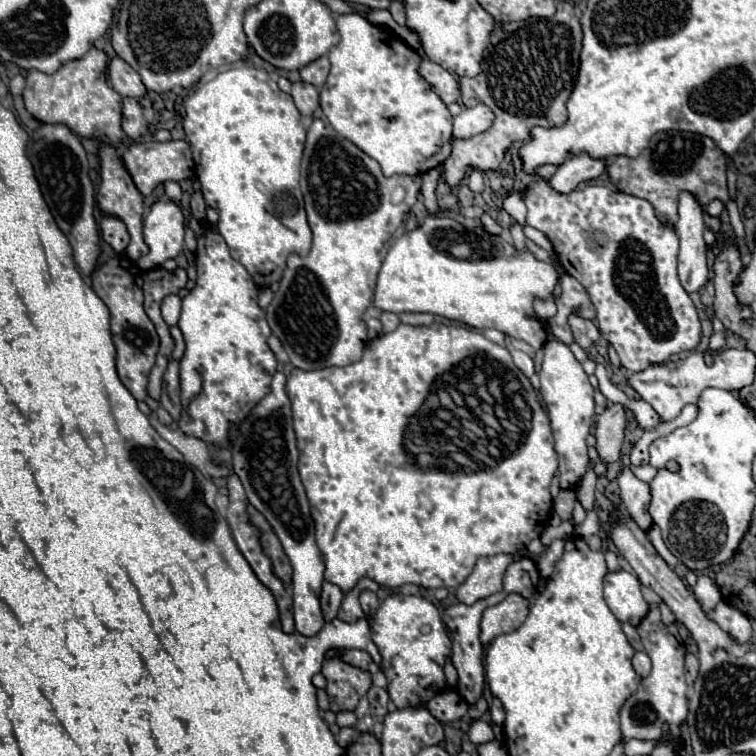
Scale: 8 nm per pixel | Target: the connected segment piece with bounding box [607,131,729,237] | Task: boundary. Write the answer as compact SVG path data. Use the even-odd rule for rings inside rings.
M663 131L651 139L651 145L637 159L625 159L625 157L613 159L607 165L607 175L609 175L609 181L621 193L649 201L655 209L657 219L667 227L675 227L675 223L677 223L679 193L689 191L691 195L695 195L695 199L703 207L705 227L711 229L715 233L715 237L719 237L721 235L721 219L709 215L707 205L715 199L719 199L721 203L729 201L725 167L727 167L725 155L713 143L713 139L709 139L705 135L697 135L697 133Z

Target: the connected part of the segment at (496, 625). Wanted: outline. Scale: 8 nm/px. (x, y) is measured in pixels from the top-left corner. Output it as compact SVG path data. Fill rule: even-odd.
M509 593L501 603L487 607L481 619L481 641L491 643L497 635L515 631L529 615L529 601L523 595Z

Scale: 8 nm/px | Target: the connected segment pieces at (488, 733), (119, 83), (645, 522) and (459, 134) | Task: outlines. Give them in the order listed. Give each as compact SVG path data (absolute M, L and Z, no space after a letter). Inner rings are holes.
M473 719L471 725L469 725L467 735L469 735L471 743L481 745L481 743L487 743L487 741L493 739L493 729L491 729L491 725L489 725L487 721L483 721L483 719Z
M113 57L109 61L107 71L109 71L111 87L119 95L123 95L123 97L141 97L141 95L145 95L145 85L141 83L141 77L121 57Z
M623 467L619 475L619 489L625 511L637 521L641 529L649 529L653 525L649 515L649 499L651 499L651 487L645 481L639 481L631 467Z
M477 103L471 109L465 109L461 115L457 115L453 121L453 137L455 139L471 139L477 133L483 133L491 129L495 123L493 111L485 103Z

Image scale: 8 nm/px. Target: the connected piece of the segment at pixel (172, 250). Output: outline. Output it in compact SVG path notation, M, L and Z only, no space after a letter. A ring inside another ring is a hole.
M159 199L151 205L149 215L145 217L143 237L149 245L149 253L137 261L137 265L147 271L163 265L165 259L177 257L183 249L185 219L181 205L171 199Z

